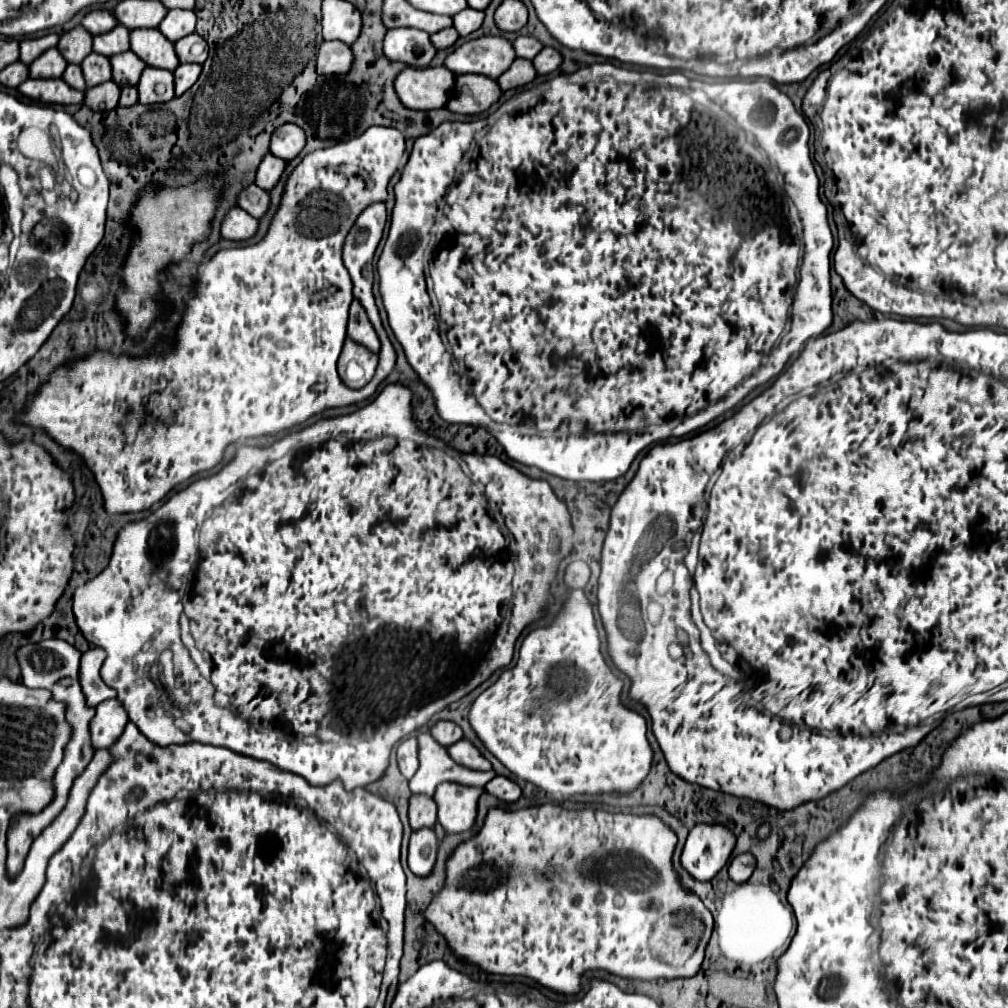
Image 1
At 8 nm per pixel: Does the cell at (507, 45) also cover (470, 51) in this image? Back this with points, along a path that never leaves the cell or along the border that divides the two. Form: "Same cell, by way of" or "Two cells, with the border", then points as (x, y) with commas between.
Same cell, by way of (477, 48)

